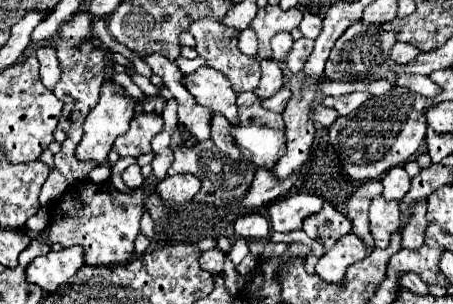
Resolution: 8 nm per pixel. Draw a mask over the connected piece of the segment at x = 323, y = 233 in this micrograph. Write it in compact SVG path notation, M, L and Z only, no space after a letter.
M325 203L323 209L303 221L303 231L311 237L323 243L327 249L333 247L333 243L347 235L351 231L351 221L337 211L331 203Z

